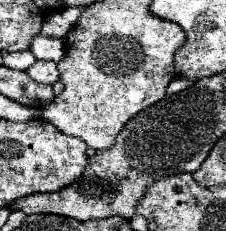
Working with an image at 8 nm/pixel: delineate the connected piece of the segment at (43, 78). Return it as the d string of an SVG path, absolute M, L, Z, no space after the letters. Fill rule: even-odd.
M37 60L29 70L27 74L35 80L35 82L41 82L41 84L55 84L59 80L59 70L57 70L57 64L55 62L43 62L43 60Z

